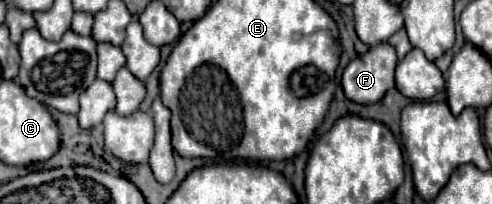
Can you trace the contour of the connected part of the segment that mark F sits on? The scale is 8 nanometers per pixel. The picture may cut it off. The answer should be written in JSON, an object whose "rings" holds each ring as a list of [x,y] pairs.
{"rings":[[[390,43],[370,47],[364,55],[352,59],[342,75],[342,89],[350,101],[376,103],[394,87],[396,49]]]}

